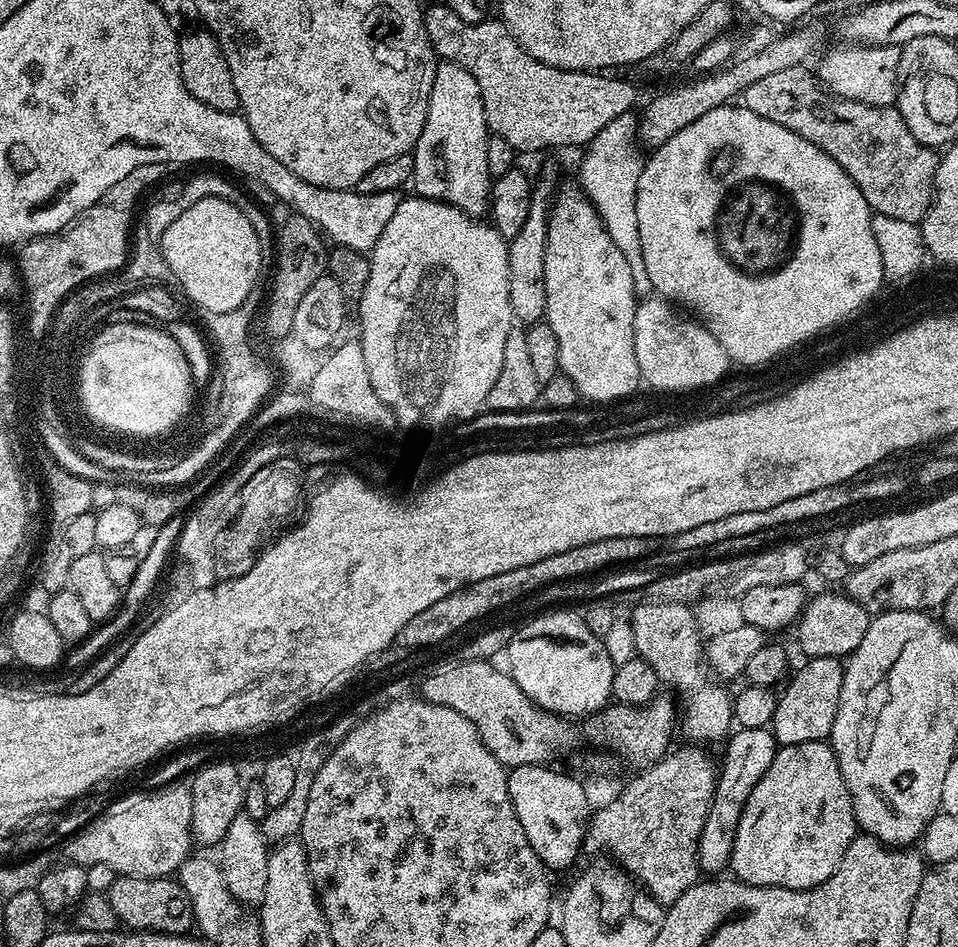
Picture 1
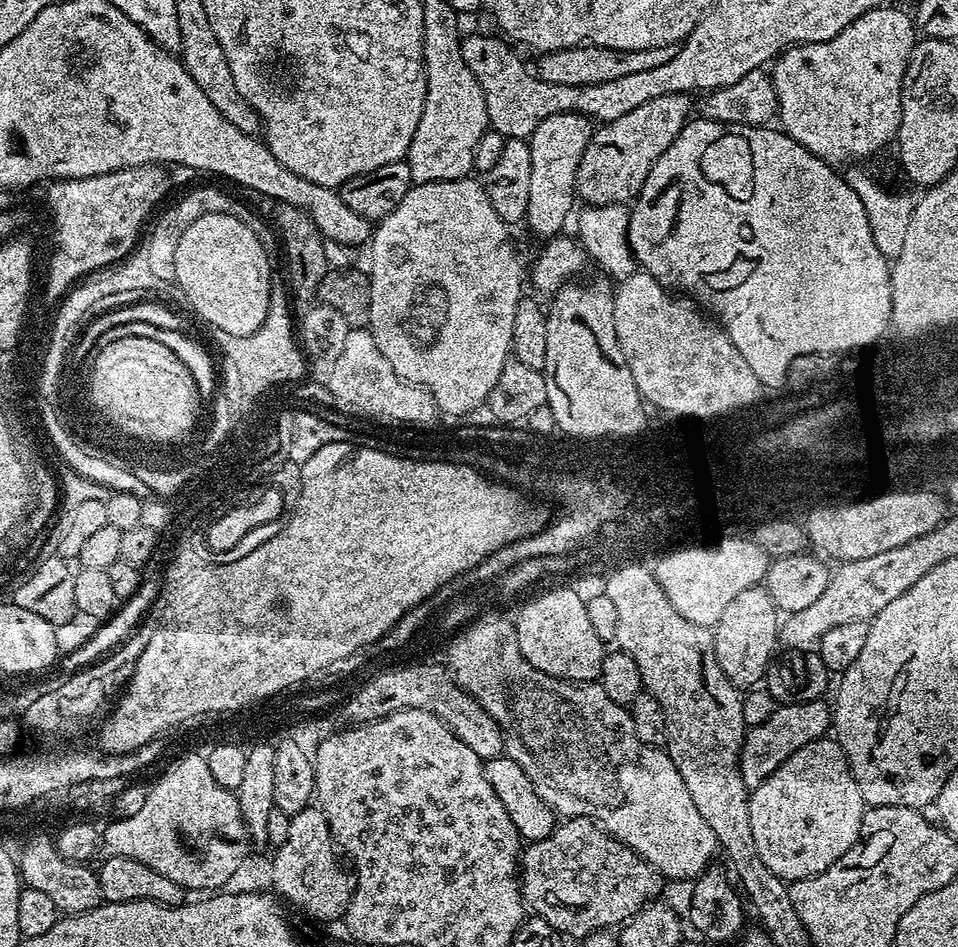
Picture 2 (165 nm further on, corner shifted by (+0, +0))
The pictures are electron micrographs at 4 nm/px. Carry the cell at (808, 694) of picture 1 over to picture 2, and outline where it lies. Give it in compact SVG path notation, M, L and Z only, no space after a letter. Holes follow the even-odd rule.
M819 699L801 704L779 705L774 714L766 718L766 722L745 731L740 747L740 769L749 790L757 788L767 776L774 774L774 770L778 770L778 766L782 766L782 762L794 754L794 750L802 750L802 746L821 739L827 733L824 732L827 728L829 731L834 716L829 705L827 708L824 703L823 699Z

